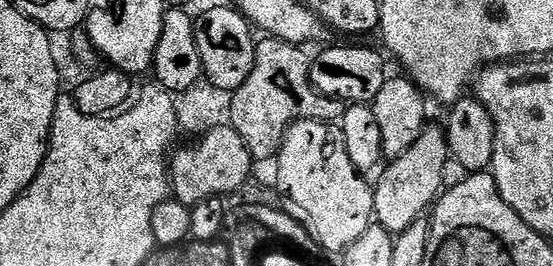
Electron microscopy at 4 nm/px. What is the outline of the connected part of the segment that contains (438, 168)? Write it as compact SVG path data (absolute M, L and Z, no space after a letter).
M425 125L418 140L414 140L414 144L410 144L410 148L402 152L402 156L391 159L387 163L388 167L385 165L379 171L380 179L374 182L372 212L375 221L393 236L401 234L414 219L425 217L426 211L445 189L443 169L450 158L448 138L439 125L432 125Z

